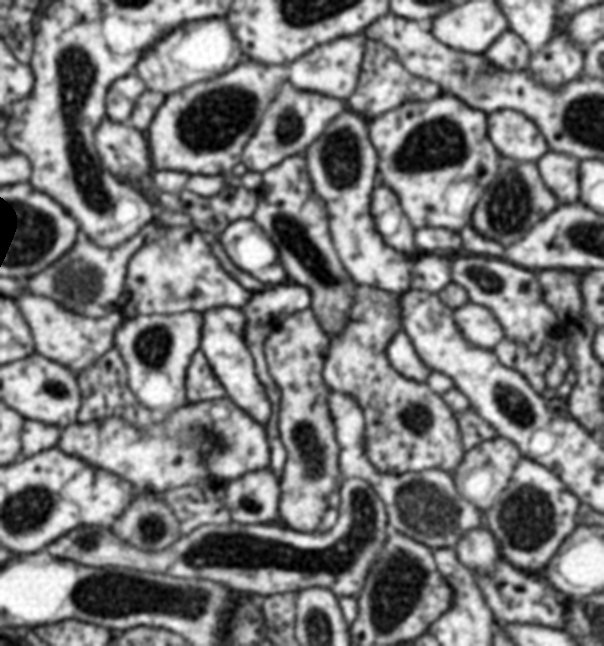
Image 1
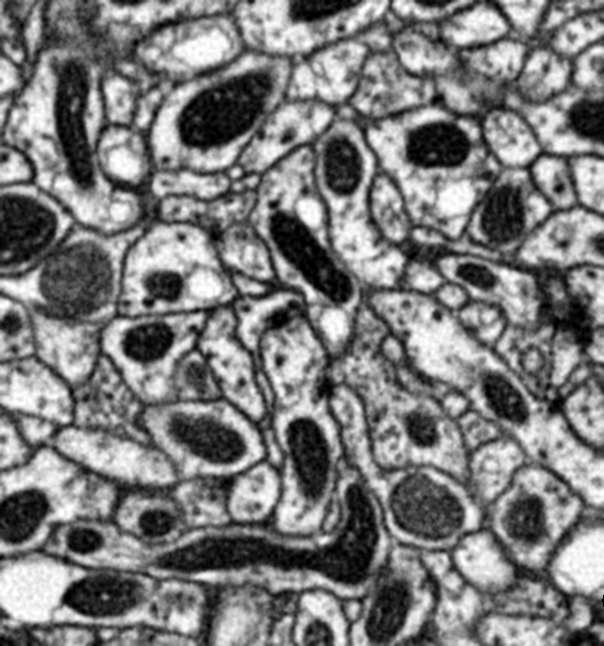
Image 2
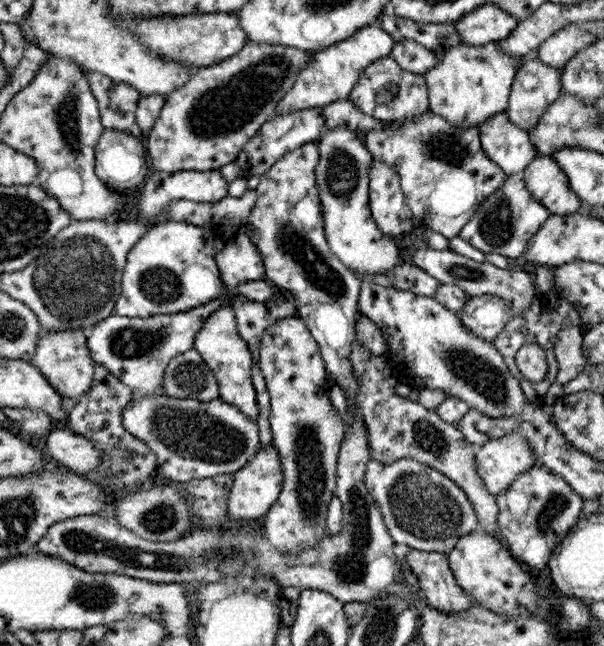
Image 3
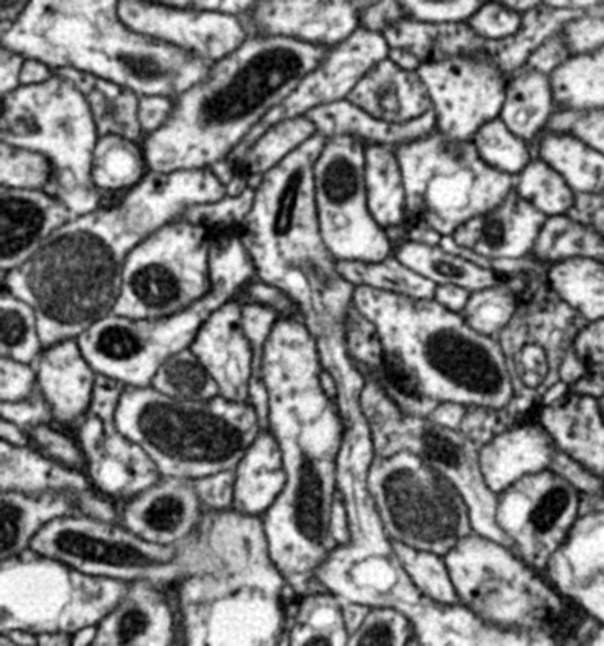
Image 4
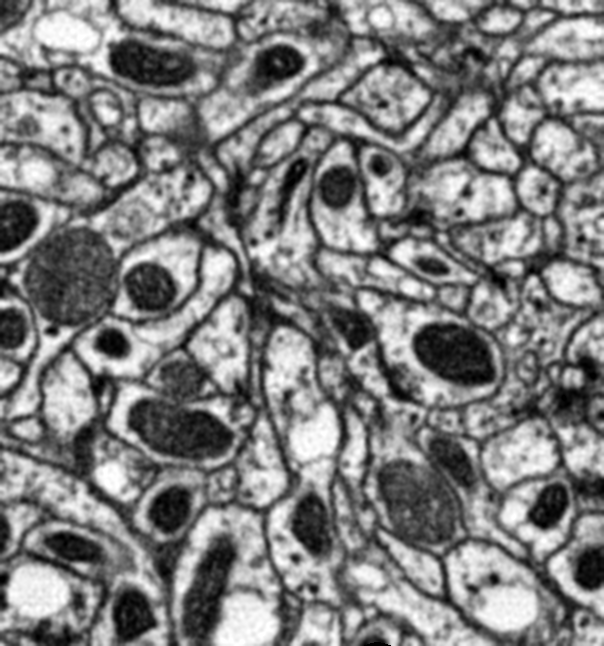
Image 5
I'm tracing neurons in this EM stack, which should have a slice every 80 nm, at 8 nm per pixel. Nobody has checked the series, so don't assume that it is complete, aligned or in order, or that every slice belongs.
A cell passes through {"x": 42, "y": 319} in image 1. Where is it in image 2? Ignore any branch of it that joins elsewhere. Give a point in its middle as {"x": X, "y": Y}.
{"x": 71, "y": 348}

